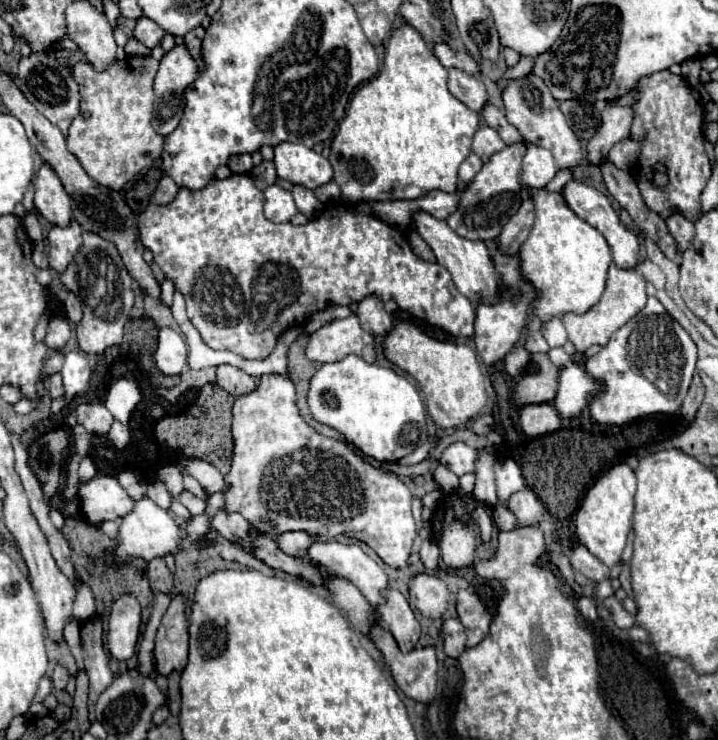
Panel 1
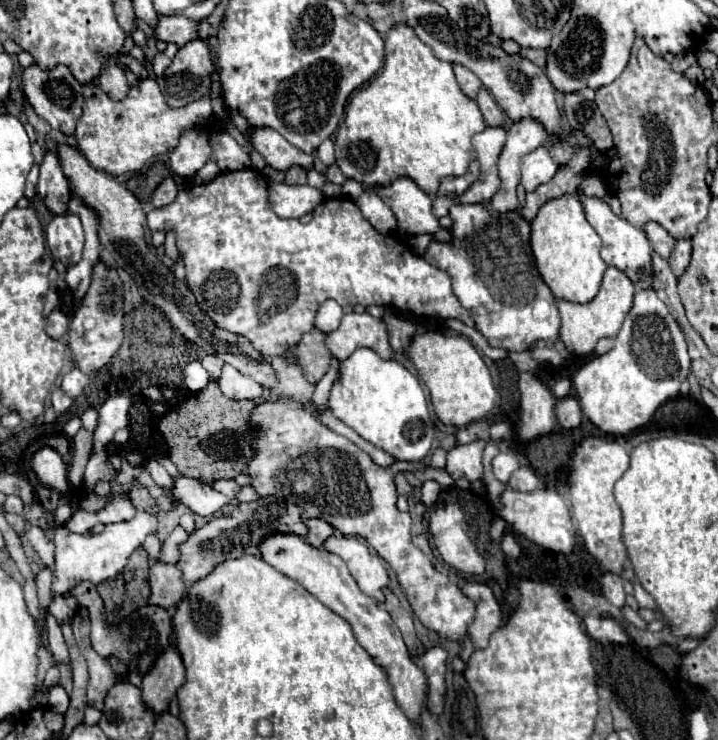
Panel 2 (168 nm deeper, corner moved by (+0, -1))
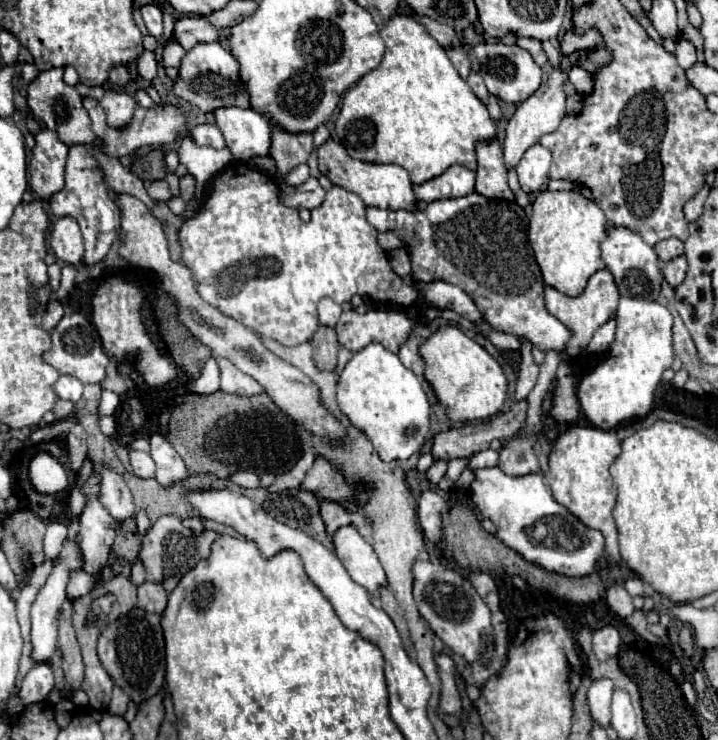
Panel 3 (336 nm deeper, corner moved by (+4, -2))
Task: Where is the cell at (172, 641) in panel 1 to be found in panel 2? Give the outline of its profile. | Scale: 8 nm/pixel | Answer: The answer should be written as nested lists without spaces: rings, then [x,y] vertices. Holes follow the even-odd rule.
[[[171,645],[157,659],[155,667],[143,677],[141,685],[143,703],[147,705],[147,709],[155,713],[155,717],[159,717],[159,713],[169,709],[169,701],[175,697],[183,681],[185,681],[185,667],[175,645]]]

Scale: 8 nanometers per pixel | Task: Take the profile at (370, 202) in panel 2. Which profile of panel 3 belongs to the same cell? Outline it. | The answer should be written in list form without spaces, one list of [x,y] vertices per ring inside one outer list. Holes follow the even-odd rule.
[[[469,194],[463,198],[451,198],[451,200],[437,200],[429,202],[417,208],[417,212],[407,210],[381,210],[381,208],[367,208],[367,222],[377,228],[377,232],[393,230],[397,232],[411,254],[411,266],[413,266],[413,278],[415,280],[445,280],[459,288],[463,288],[467,294],[477,294],[477,308],[483,314],[483,320],[497,332],[513,334],[517,338],[529,340],[533,346],[541,350],[563,350],[567,340],[571,338],[571,332],[547,312],[545,298],[543,298],[543,278],[539,272],[539,266],[535,262],[527,230],[529,230],[529,218],[521,206],[507,200],[489,200],[481,194]]]

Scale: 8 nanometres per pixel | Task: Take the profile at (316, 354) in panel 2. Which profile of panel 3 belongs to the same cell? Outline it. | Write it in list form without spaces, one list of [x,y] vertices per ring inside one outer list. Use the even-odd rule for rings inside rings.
[[[319,326],[319,330],[315,332],[313,346],[315,346],[313,362],[315,362],[317,370],[333,370],[337,364],[337,350],[339,350],[335,330],[327,328],[327,326]]]

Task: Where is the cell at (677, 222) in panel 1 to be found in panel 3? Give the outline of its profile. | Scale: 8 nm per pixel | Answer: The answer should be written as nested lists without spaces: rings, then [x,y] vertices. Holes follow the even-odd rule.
[[[677,256],[677,258],[669,260],[669,262],[665,264],[665,268],[663,268],[663,276],[665,276],[665,280],[667,280],[673,288],[683,282],[685,272],[687,272],[687,260],[685,260],[685,256]]]

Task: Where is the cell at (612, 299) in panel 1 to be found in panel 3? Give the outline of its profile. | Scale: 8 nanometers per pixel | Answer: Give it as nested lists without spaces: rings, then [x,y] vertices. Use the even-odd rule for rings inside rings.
[[[603,268],[599,272],[595,272],[591,278],[589,278],[589,284],[585,288],[585,292],[581,296],[565,296],[561,292],[557,292],[555,288],[549,288],[545,286],[545,306],[549,310],[549,314],[553,314],[557,320],[561,320],[569,332],[571,332],[571,340],[567,342],[563,354],[573,358],[573,356],[579,356],[591,342],[593,334],[613,318],[613,314],[617,312],[617,306],[619,306],[619,290],[615,286],[615,280],[613,280],[613,274]]]

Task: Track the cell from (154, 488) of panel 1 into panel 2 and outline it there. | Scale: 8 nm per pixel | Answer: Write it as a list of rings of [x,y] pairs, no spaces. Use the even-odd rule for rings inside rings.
[[[219,479],[219,481],[213,481],[211,485],[213,485],[213,489],[221,491],[221,493],[223,493],[223,495],[227,495],[229,499],[235,499],[235,497],[237,497],[237,493],[239,493],[239,489],[241,489],[241,485],[239,485],[237,481],[233,481],[233,479],[229,479],[229,481]]]

